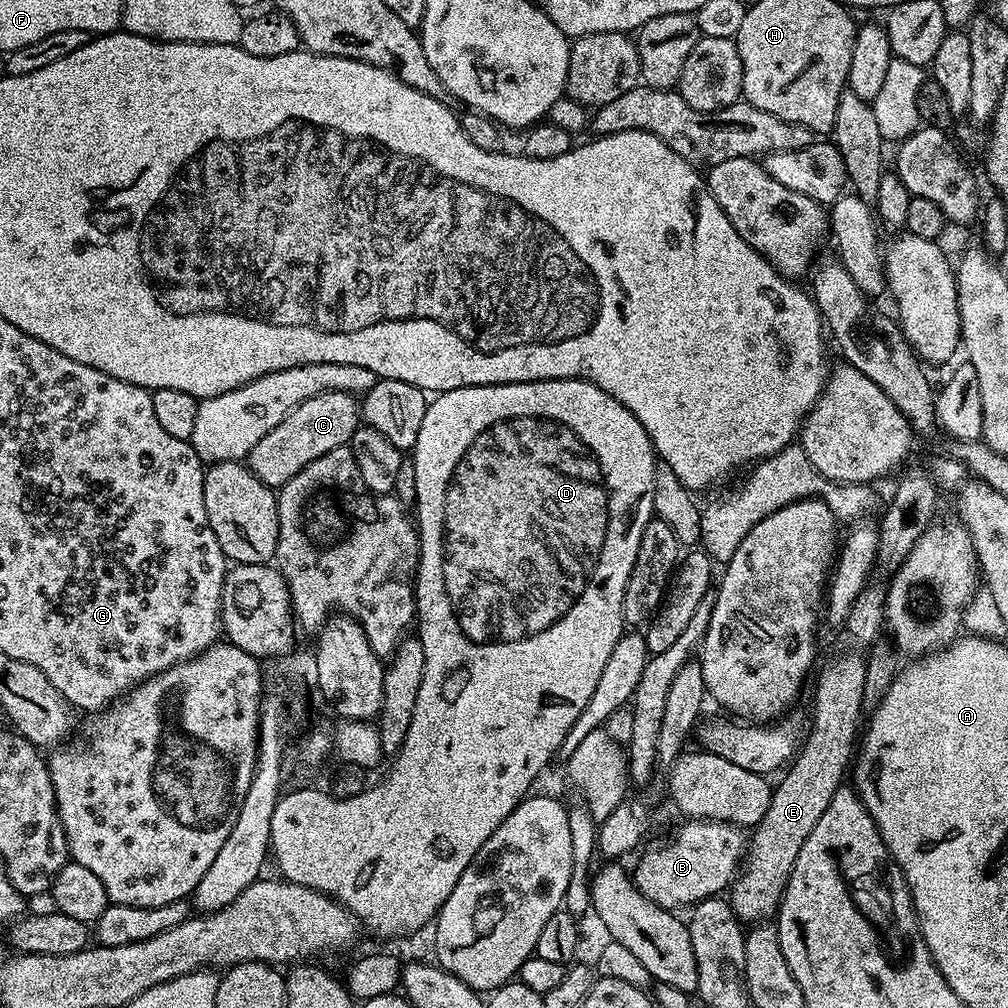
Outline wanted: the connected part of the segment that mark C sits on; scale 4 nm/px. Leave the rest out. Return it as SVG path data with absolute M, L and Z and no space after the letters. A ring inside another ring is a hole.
M323 392L299 404L281 424L266 434L266 438L261 438L258 446L247 454L247 466L258 479L279 490L294 478L294 474L310 466L310 462L322 458L322 454L345 447L361 424L362 404L353 393Z

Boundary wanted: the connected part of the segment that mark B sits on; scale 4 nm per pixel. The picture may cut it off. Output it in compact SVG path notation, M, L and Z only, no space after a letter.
M688 820L669 840L664 840L641 854L640 861L636 864L636 872L634 871L636 888L659 908L680 910L676 908L686 907L687 909L689 906L699 904L701 900L719 897L723 893L720 891L723 888L725 891L736 879L745 851L745 833L736 825L723 824L717 820Z

